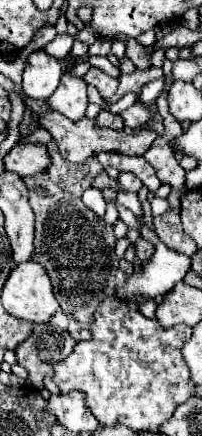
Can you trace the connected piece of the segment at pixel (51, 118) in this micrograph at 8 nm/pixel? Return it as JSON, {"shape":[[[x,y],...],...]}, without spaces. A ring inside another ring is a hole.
{"shape":[[[49,111],[47,115],[43,115],[39,119],[39,123],[41,123],[43,129],[47,129],[53,135],[53,139],[55,139],[63,159],[67,159],[71,163],[83,163],[89,157],[93,157],[97,153],[103,153],[103,151],[117,151],[117,153],[123,153],[123,155],[129,155],[129,157],[133,157],[133,155],[141,157],[153,145],[153,141],[159,137],[153,127],[143,127],[141,131],[133,131],[133,133],[127,135],[125,131],[115,131],[115,129],[99,127],[89,117],[83,117],[81,121],[71,121],[71,119],[63,117],[57,111]]]}

